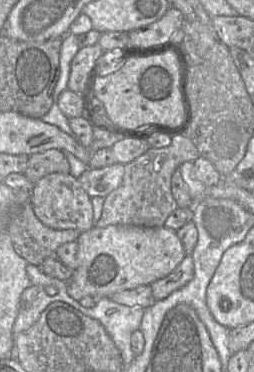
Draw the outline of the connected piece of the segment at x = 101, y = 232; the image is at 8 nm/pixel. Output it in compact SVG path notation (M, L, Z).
M109 225L81 233L77 239L77 268L67 282L68 294L79 301L85 296L111 297L116 292L133 289L169 275L186 253L177 230L165 226L143 227Z

